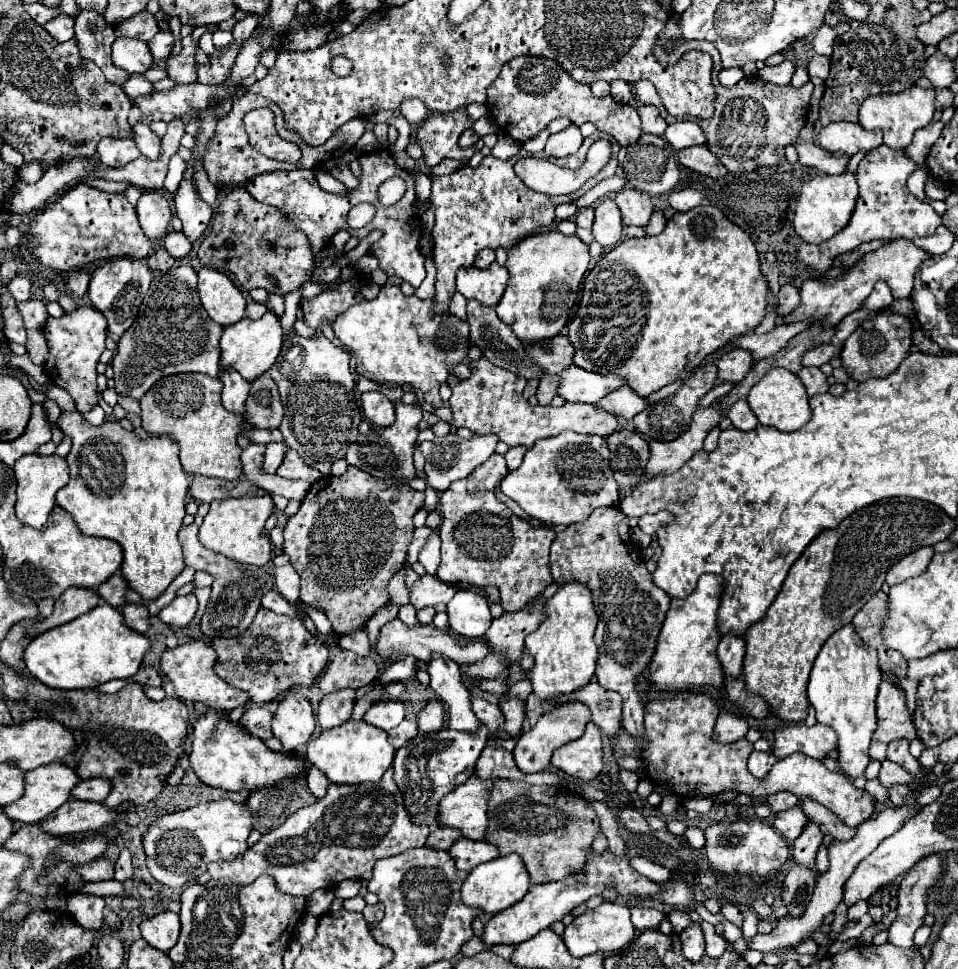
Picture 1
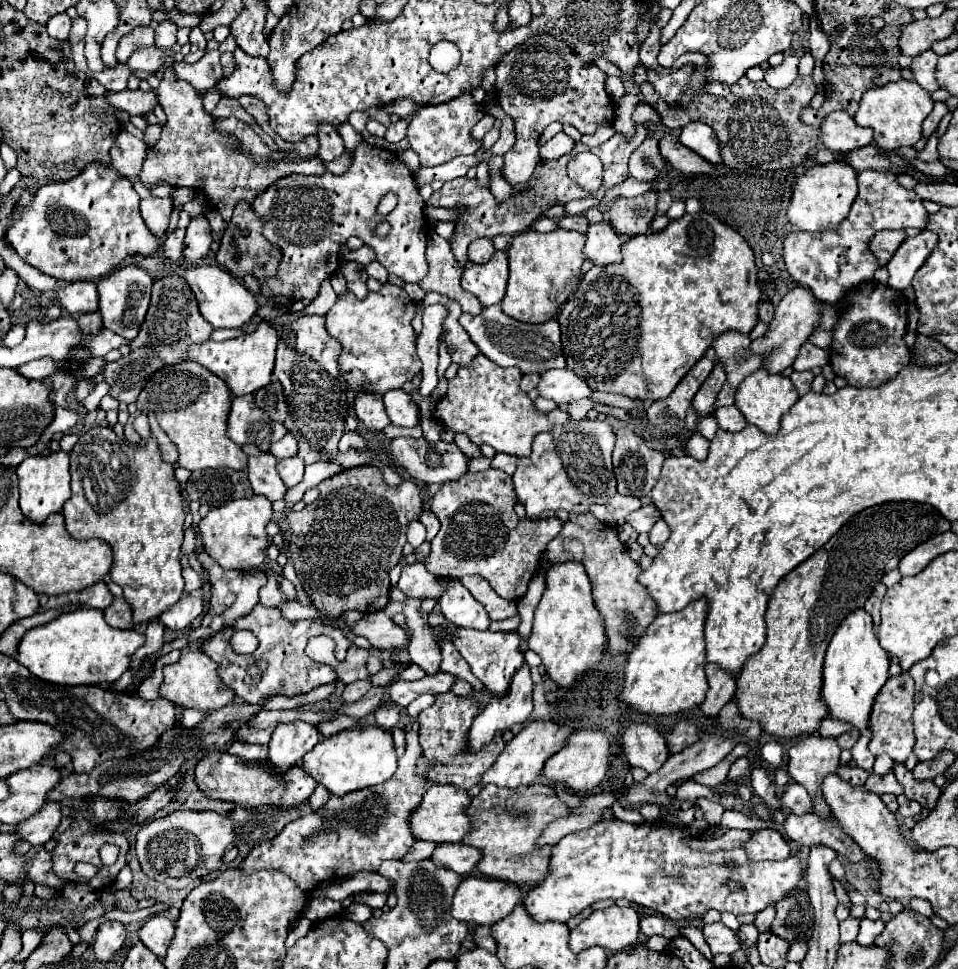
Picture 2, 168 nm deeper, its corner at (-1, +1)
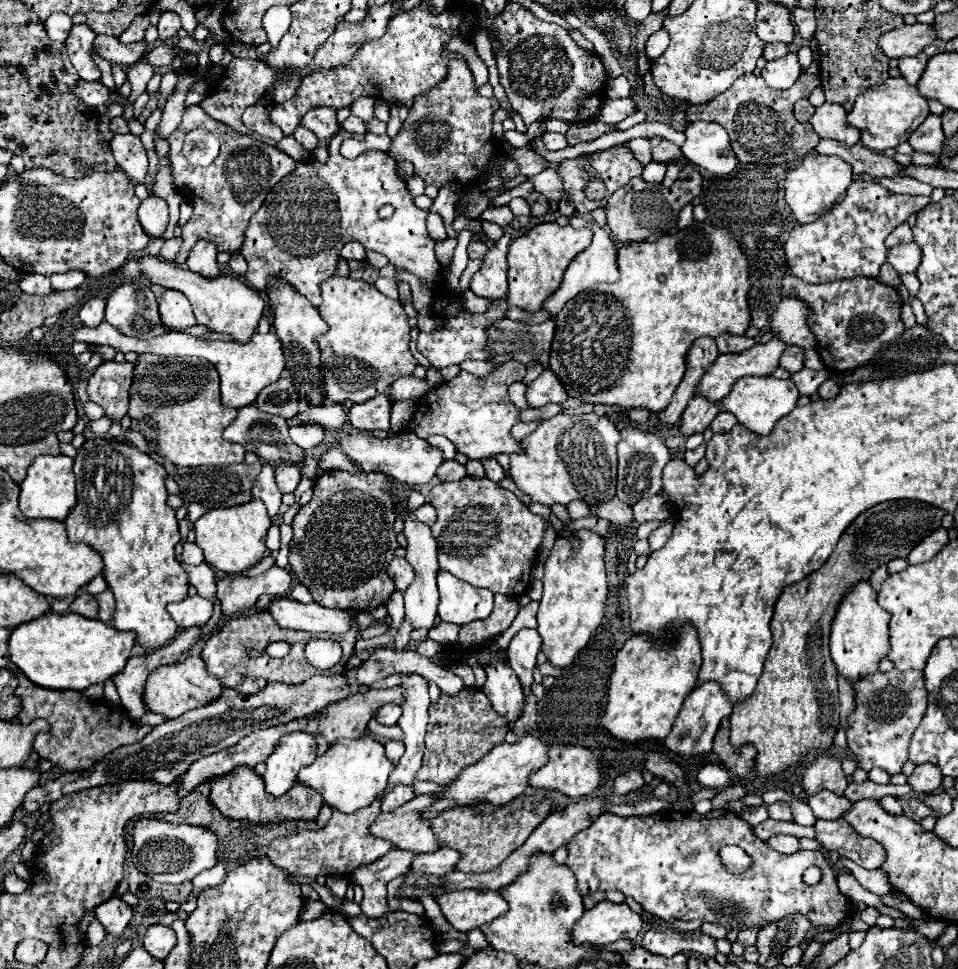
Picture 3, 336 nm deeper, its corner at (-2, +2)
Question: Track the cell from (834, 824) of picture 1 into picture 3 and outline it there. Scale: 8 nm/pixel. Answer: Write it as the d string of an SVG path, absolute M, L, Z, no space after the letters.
M818 756L816 762L812 762L806 768L802 786L807 795L814 795L822 789L827 789L838 796L843 796L848 786L848 779L836 756Z

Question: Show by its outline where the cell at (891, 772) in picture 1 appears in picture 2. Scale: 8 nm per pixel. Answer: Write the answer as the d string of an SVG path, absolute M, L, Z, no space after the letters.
M889 771L885 775L871 775L865 783L865 789L867 791L873 791L877 795L883 795L883 793L893 793L893 795L901 795L903 793L903 787L901 783L895 779L895 773Z

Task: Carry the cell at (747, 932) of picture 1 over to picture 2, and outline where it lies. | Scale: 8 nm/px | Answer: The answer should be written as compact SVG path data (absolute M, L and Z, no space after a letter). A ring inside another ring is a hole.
M619 819L599 821L589 829L569 833L553 847L551 875L527 893L525 909L537 923L565 923L599 899L625 897L673 921L693 919L697 915L701 919L711 907L717 911L731 911L733 915L745 915L775 905L785 895L793 893L803 877L797 857L753 863L743 849L695 853L683 845L683 837L689 837L687 829L677 829L661 821L633 825ZM729 877L743 883L745 891L731 893L725 887L725 879Z

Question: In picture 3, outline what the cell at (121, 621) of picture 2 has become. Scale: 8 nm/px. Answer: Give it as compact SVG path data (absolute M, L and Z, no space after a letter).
M104 590L100 594L94 596L98 606L100 606L100 612L98 612L98 620L102 620L104 624L110 624L112 620L112 614L114 614L114 608L116 608L116 600L114 600L114 594L110 590Z

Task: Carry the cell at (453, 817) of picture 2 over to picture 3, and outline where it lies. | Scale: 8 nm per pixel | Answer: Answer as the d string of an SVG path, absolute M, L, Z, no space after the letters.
M432 794L416 796L414 800L392 812L382 812L370 824L370 834L390 840L398 850L410 850L414 854L436 852L440 846L436 844L436 836L432 836L430 820L424 822L424 818L420 816L420 812L426 808L426 804L432 802L432 798Z

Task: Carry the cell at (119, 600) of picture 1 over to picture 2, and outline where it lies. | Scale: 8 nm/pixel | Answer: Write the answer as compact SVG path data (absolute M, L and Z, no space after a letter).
M99 581L95 585L91 585L89 589L83 589L77 593L77 597L81 605L87 605L87 607L95 607L95 609L107 609L107 605L111 605L113 601L113 595L109 591L109 587Z

